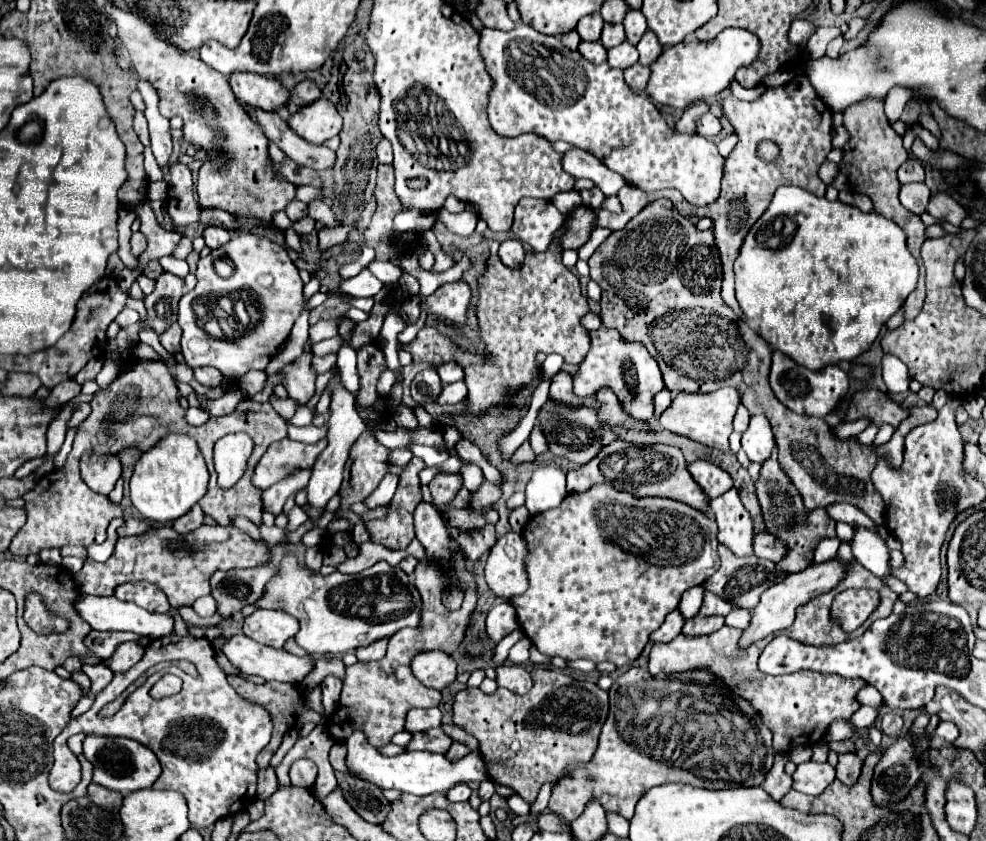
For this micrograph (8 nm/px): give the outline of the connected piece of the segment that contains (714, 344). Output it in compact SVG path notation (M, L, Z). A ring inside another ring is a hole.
M660 200L650 202L650 204L648 204L638 216L634 216L622 230L612 232L612 234L604 240L604 244L600 244L598 250L590 256L588 264L590 264L590 278L592 278L594 282L598 282L600 288L602 288L602 300L600 300L600 306L602 306L602 310L600 310L602 324L604 324L606 328L618 330L620 336L622 336L626 342L640 342L640 344L644 344L646 350L650 352L650 356L654 356L654 360L658 360L658 366L660 366L662 376L664 376L664 384L666 384L666 388L668 388L670 392L702 392L702 394L708 394L708 392L716 392L716 390L720 390L720 388L724 388L724 386L736 388L738 394L742 396L742 404L746 406L746 410L748 410L750 414L764 414L764 416L770 420L770 426L772 426L772 432L774 432L774 440L776 440L776 446L778 446L780 466L782 466L784 474L790 478L792 486L798 488L806 510L828 508L830 504L836 504L836 502L850 502L850 504L862 508L878 526L884 524L882 496L878 496L878 490L874 488L870 474L872 474L872 470L876 468L876 464L878 464L880 458L886 458L892 468L900 468L900 464L902 464L902 454L904 454L904 438L906 438L906 434L908 434L912 428L920 426L920 424L926 424L926 422L930 422L930 420L936 420L937 411L934 410L932 404L922 406L922 408L918 408L918 406L916 406L916 408L910 408L910 416L900 422L900 426L896 428L896 432L894 432L894 436L890 438L890 442L886 442L886 444L882 444L882 446L874 446L874 444L864 446L864 444L860 444L854 436L852 436L852 438L846 438L846 440L840 440L840 438L834 434L834 430L828 426L826 420L822 420L822 418L810 418L810 416L798 416L798 414L794 414L790 408L786 408L786 406L774 396L774 392L772 392L772 388L770 388L770 384L768 384L772 348L748 326L746 320L738 318L738 316L734 314L734 310L730 310L730 306L724 304L724 300L722 300L722 296L720 296L720 290L722 290L722 264L720 264L720 252L718 252L718 246L716 246L714 230L710 228L710 230L706 230L706 232L698 232L698 228L696 228L686 216L678 214L678 212L676 212L672 206L668 206L668 202L664 202L664 200L662 200L662 202L660 202Z

